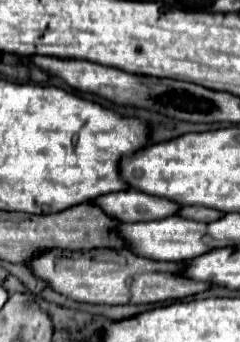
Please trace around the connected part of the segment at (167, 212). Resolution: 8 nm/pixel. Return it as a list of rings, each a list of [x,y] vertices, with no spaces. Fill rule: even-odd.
[[[125,190],[107,194],[93,204],[101,206],[105,214],[121,220],[121,222],[151,222],[163,220],[167,216],[175,216],[181,204],[171,202],[167,198],[151,198],[139,190]]]

